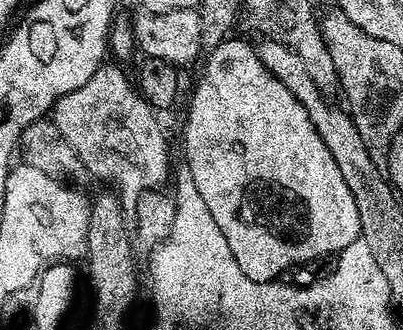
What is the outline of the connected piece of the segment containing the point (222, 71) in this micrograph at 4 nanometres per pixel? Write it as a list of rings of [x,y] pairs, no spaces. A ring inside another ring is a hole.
[[[228,39],[219,43],[214,49],[208,50],[204,58],[205,70],[193,89],[193,98],[189,101],[189,114],[185,117],[185,162],[191,171],[191,179],[195,179],[195,187],[199,195],[203,195],[203,203],[207,203],[207,211],[211,211],[211,219],[219,226],[219,231],[227,238],[227,247],[231,247],[231,255],[235,255],[235,263],[239,263],[239,271],[247,275],[252,281],[275,281],[292,265],[302,265],[308,261],[314,261],[320,257],[340,255],[351,243],[359,240],[361,235],[361,220],[359,219],[359,207],[355,207],[355,195],[351,195],[351,187],[347,187],[347,179],[339,171],[339,163],[335,163],[335,155],[323,143],[319,131],[315,129],[315,123],[311,121],[311,115],[287,91],[287,87],[257,57],[256,48],[245,41]]]

